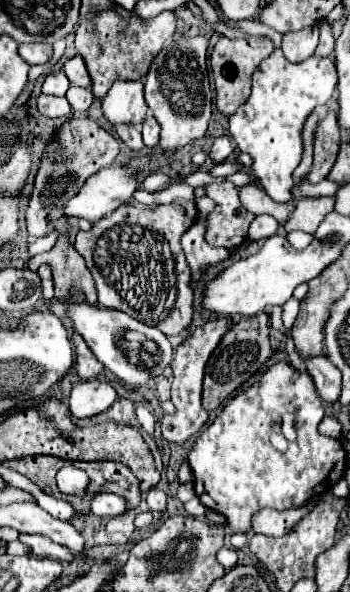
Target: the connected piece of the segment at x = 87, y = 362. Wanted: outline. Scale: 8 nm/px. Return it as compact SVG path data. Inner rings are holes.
M77 332L73 334L73 342L75 342L75 348L77 348L75 368L77 368L79 378L81 380L93 380L93 378L97 378L105 370L103 364L95 358L95 354L89 350L89 346L85 344L85 340Z

